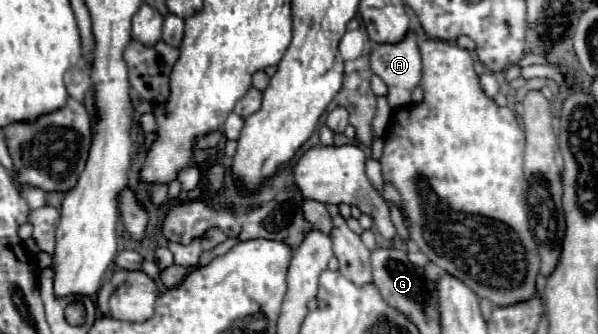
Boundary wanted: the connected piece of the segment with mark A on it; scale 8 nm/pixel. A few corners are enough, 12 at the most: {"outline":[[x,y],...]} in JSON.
{"outline":[[410,32],[378,44],[372,72],[388,86],[388,104],[410,104],[420,82],[420,50]]}

